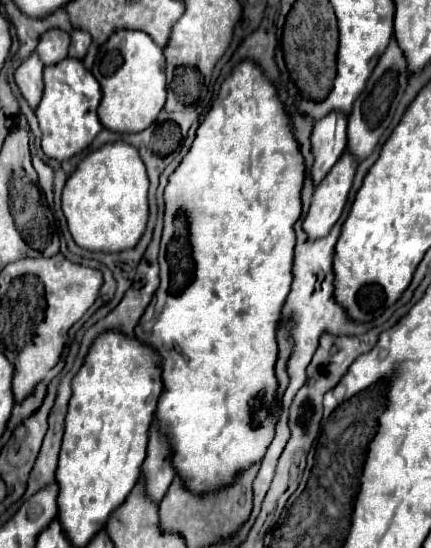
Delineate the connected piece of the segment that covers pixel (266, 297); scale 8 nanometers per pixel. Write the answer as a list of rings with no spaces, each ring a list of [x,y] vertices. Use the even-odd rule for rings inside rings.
[[[242,60],[234,66],[232,74],[222,82],[218,98],[212,102],[208,114],[200,122],[190,150],[186,152],[186,156],[182,158],[178,168],[170,174],[168,186],[164,190],[164,232],[162,232],[162,242],[160,242],[160,246],[162,246],[160,248],[160,286],[158,286],[150,306],[146,308],[146,312],[140,318],[140,324],[136,326],[134,332],[140,342],[156,346],[160,350],[160,356],[164,358],[162,360],[164,392],[158,402],[158,420],[162,422],[160,424],[162,430],[166,434],[170,434],[170,442],[172,442],[172,450],[174,450],[172,466],[174,466],[176,474],[186,482],[186,486],[190,490],[194,490],[198,494],[204,494],[206,490],[216,490],[218,486],[226,486],[226,484],[234,482],[234,476],[238,474],[238,470],[244,470],[252,462],[262,460],[262,456],[266,454],[266,448],[270,446],[270,442],[274,438],[274,424],[266,422],[268,420],[266,410],[260,412],[258,422],[254,422],[252,410],[260,404],[264,408],[268,396],[272,396],[278,386],[278,382],[274,378],[274,364],[278,358],[276,326],[280,322],[282,306],[284,306],[284,300],[286,300],[290,286],[292,286],[292,260],[294,260],[294,244],[296,244],[294,224],[302,212],[300,194],[302,194],[302,186],[304,186],[304,170],[306,170],[306,164],[300,154],[300,146],[294,138],[294,126],[290,122],[288,112],[284,110],[284,104],[278,100],[276,86],[264,76],[262,68],[256,62]],[[182,222],[186,222],[186,226],[188,226],[188,238],[192,244],[192,260],[194,260],[194,268],[196,268],[194,276],[188,276],[188,280],[184,284],[180,284],[180,282],[176,282],[176,278],[172,278],[172,270],[166,260],[166,246],[178,234],[178,224],[182,224]]]

